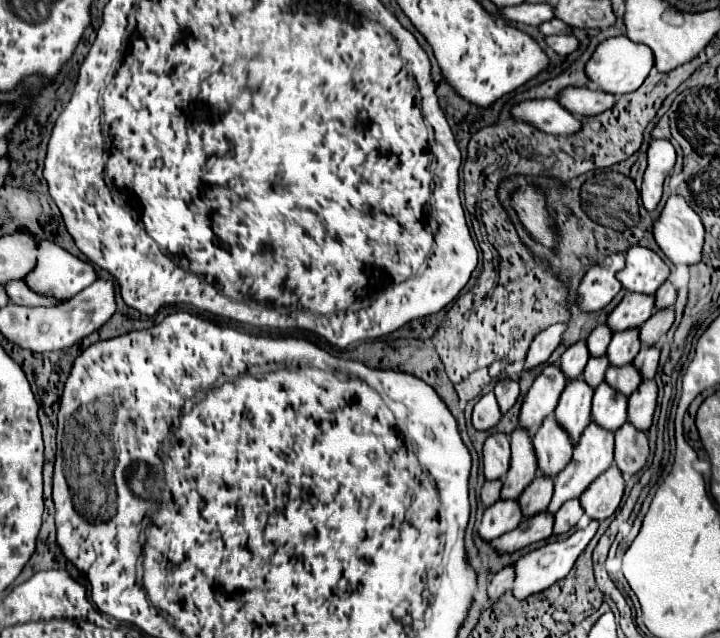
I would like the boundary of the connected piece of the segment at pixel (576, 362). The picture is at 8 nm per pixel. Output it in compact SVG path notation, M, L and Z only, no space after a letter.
M579 342L579 344L573 344L571 348L565 350L565 354L557 362L557 366L565 374L567 380L577 380L583 376L583 368L585 368L587 360L589 360L589 356L587 356L585 342Z

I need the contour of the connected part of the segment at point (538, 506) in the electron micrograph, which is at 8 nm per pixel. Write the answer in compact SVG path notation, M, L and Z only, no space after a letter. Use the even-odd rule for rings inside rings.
M537 476L519 496L519 508L523 518L531 518L539 512L543 512L551 500L551 488L553 480L547 480L547 476Z

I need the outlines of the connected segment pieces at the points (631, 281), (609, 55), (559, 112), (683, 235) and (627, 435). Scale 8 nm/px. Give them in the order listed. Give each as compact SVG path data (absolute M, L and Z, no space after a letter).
M631 246L627 250L625 268L615 274L621 282L621 288L637 294L655 294L657 288L667 280L669 266L655 252Z
M617 36L617 38L607 38L595 48L593 56L585 64L585 74L603 92L621 96L627 92L635 92L643 84L643 80L649 76L651 68L653 68L653 52L647 46L631 42L627 40L627 36Z
M525 100L511 106L511 118L531 124L545 134L579 132L579 118L559 106L557 100Z
M671 194L659 220L653 226L655 242L671 264L693 266L701 262L703 224L683 196Z
M623 424L615 432L615 464L625 478L637 474L649 456L649 442L643 432L635 432L631 424Z

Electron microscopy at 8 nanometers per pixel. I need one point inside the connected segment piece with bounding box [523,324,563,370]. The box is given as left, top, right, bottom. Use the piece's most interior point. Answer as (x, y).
(543, 344)

